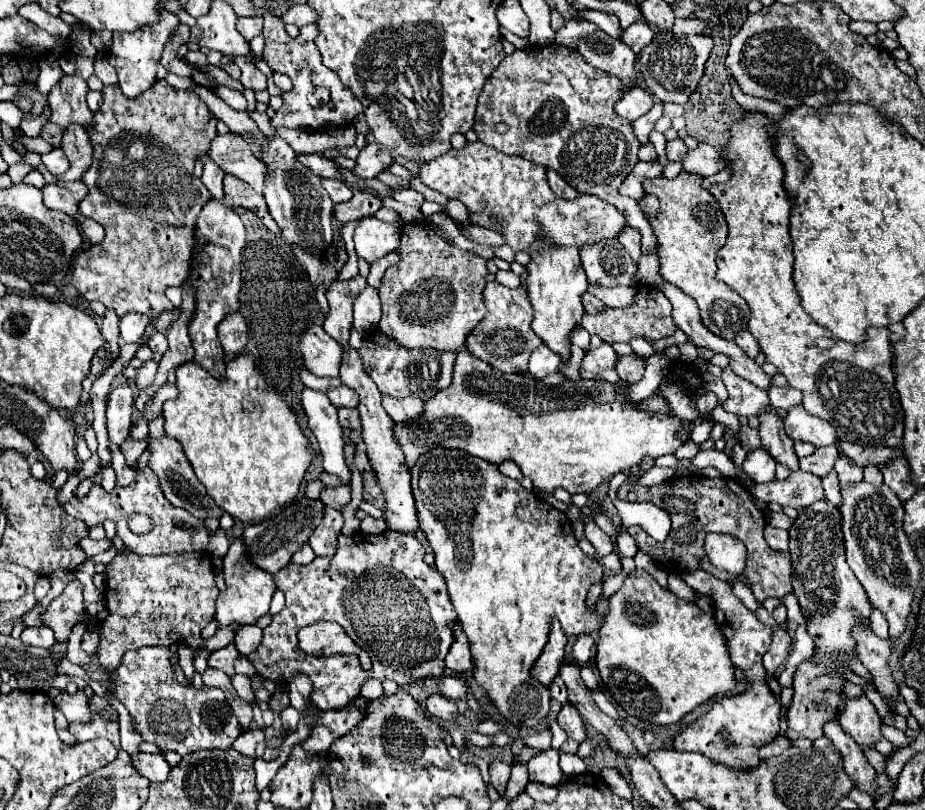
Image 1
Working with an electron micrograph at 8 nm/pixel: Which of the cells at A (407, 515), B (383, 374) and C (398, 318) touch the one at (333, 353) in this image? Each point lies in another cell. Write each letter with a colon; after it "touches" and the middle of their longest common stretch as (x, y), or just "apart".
A: touches (340, 365)
B: apart
C: apart

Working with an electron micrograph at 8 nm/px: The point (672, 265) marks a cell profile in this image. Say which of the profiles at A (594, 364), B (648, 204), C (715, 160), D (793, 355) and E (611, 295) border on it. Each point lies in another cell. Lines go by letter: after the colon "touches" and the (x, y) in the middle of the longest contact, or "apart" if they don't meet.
A: apart
B: touches (657, 200)
C: touches (693, 173)
D: touches (716, 256)
E: apart

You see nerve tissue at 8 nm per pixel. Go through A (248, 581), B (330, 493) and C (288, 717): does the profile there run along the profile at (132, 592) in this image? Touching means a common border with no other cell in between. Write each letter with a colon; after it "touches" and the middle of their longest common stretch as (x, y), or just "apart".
A: touches (215, 604)
B: apart
C: apart

